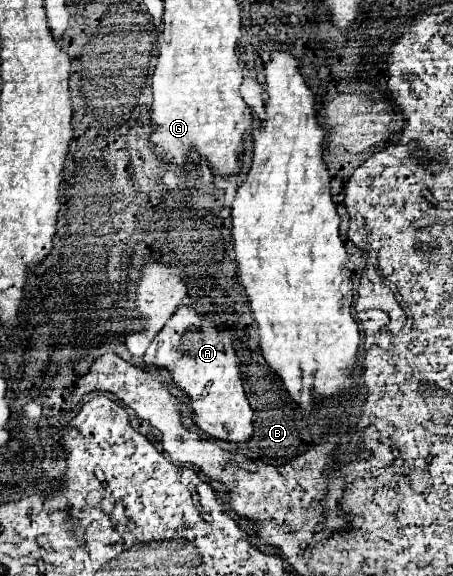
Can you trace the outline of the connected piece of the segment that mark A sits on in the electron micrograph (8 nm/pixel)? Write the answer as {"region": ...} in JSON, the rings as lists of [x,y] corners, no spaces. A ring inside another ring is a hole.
{"region":[[[179,306],[167,324],[157,332],[157,336],[151,340],[145,356],[147,366],[163,366],[173,372],[173,382],[181,386],[187,396],[191,398],[191,408],[195,412],[195,422],[201,426],[201,430],[213,438],[231,440],[231,442],[245,442],[253,434],[253,410],[247,402],[243,380],[241,380],[241,362],[237,358],[235,346],[233,346],[233,332],[213,314],[199,312],[193,306]]]}

